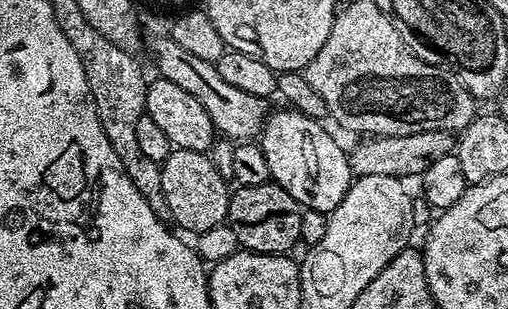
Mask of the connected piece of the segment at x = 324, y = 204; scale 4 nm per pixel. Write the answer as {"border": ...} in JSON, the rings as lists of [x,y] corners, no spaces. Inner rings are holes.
{"border":[[[284,108],[267,119],[260,135],[260,145],[274,183],[292,195],[299,206],[329,215],[340,200],[344,200],[352,175],[347,151],[344,146],[342,150],[341,144],[324,127],[321,121],[309,118],[299,110]]]}

